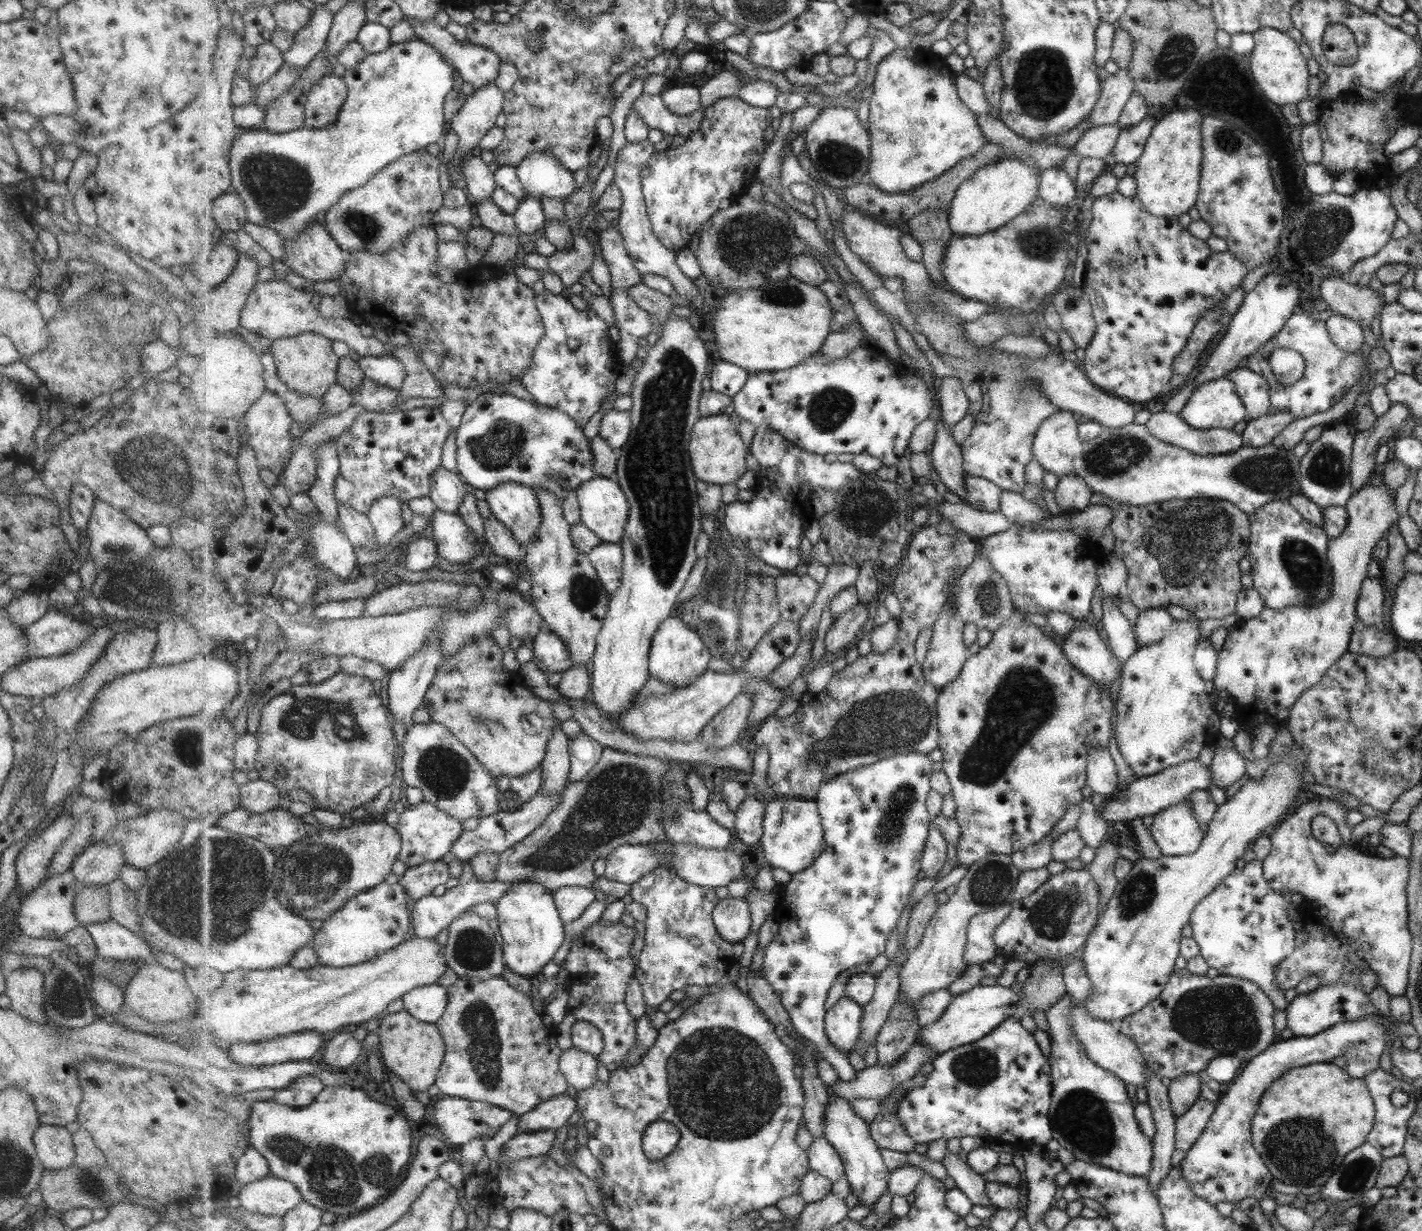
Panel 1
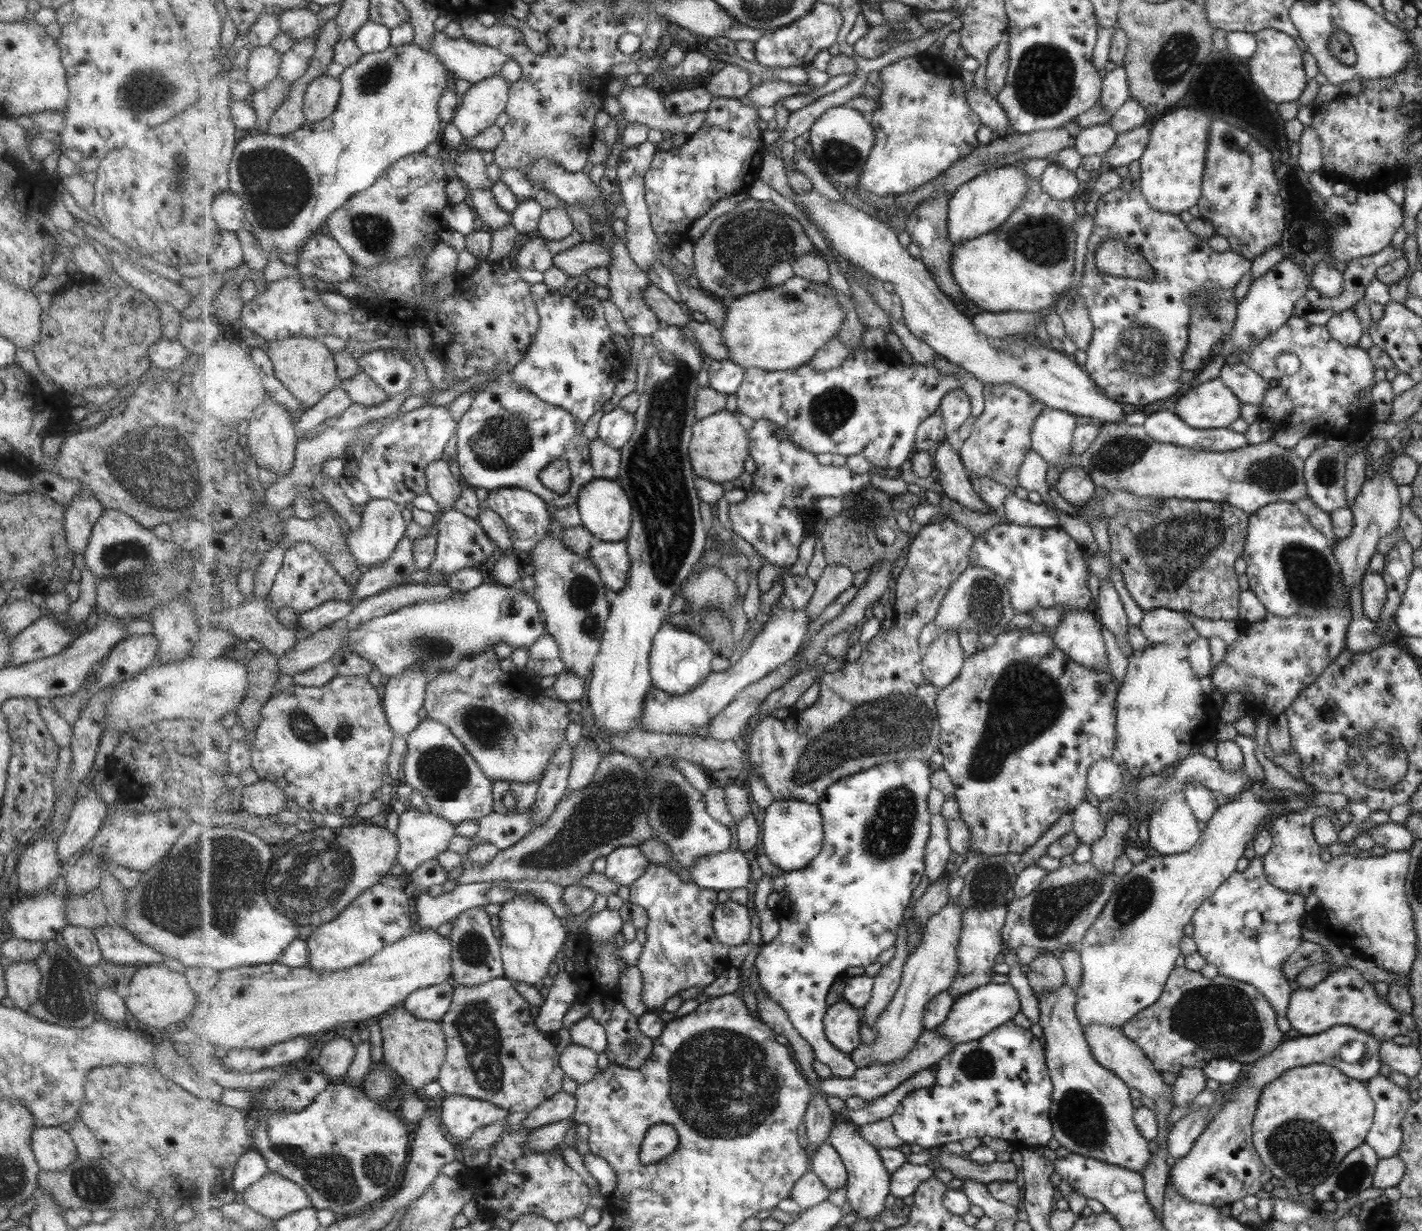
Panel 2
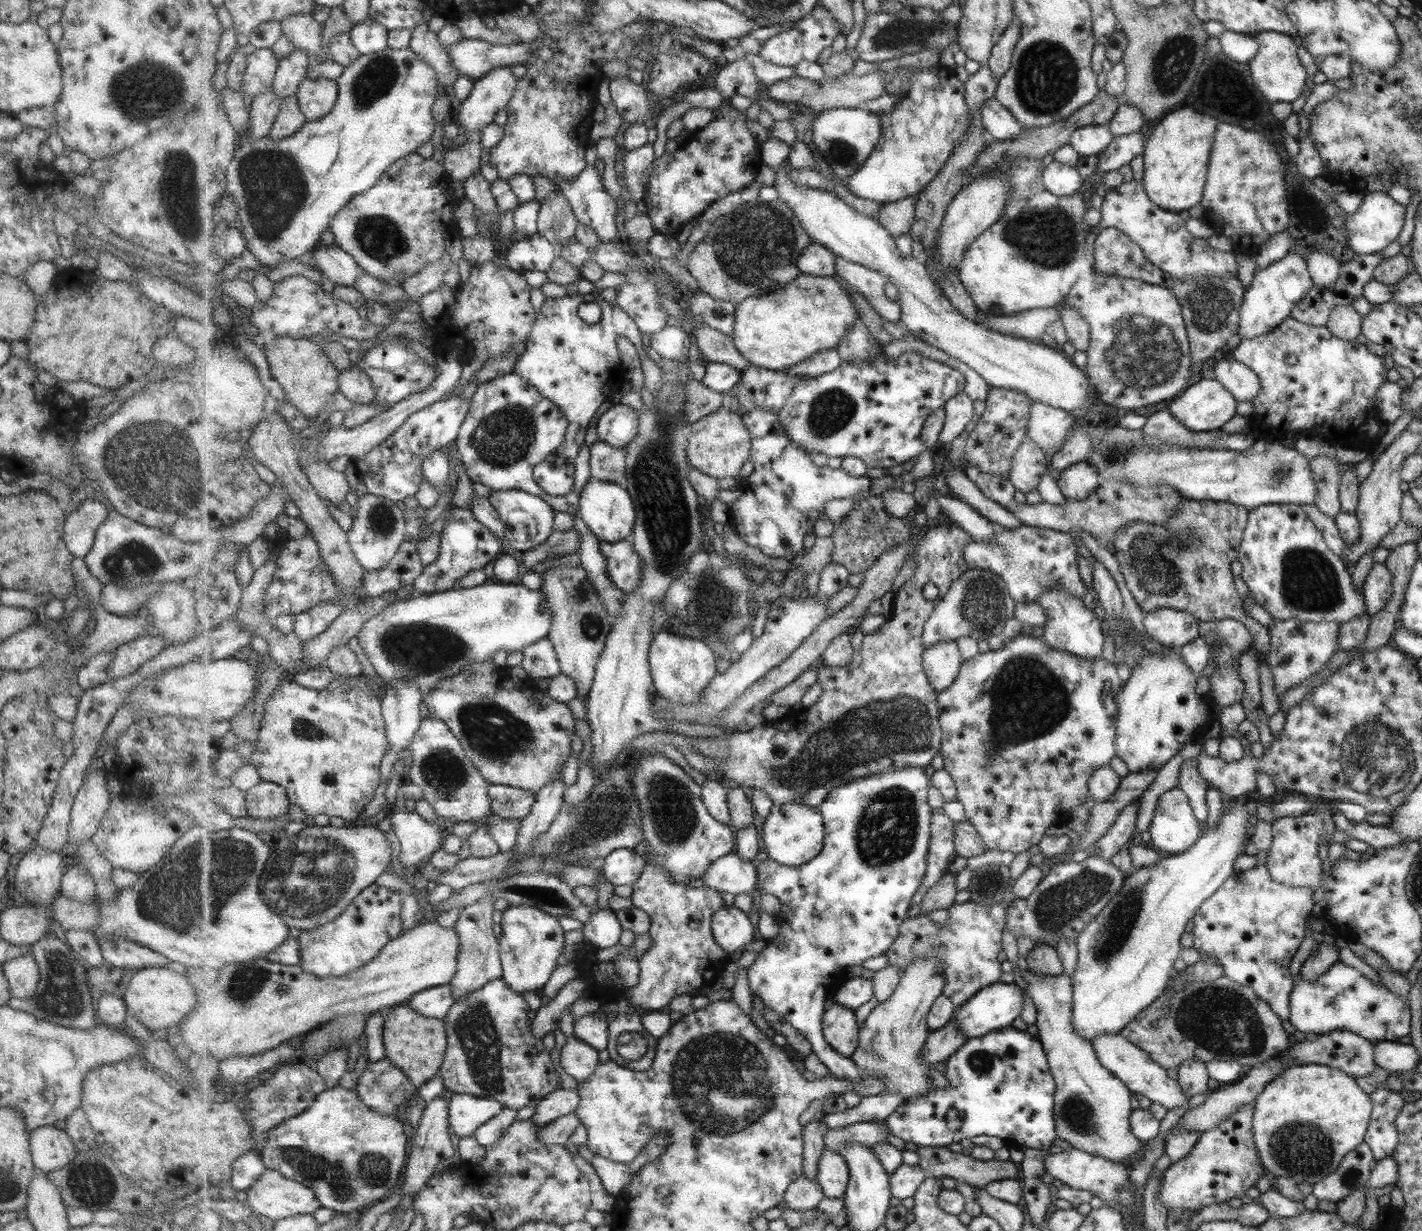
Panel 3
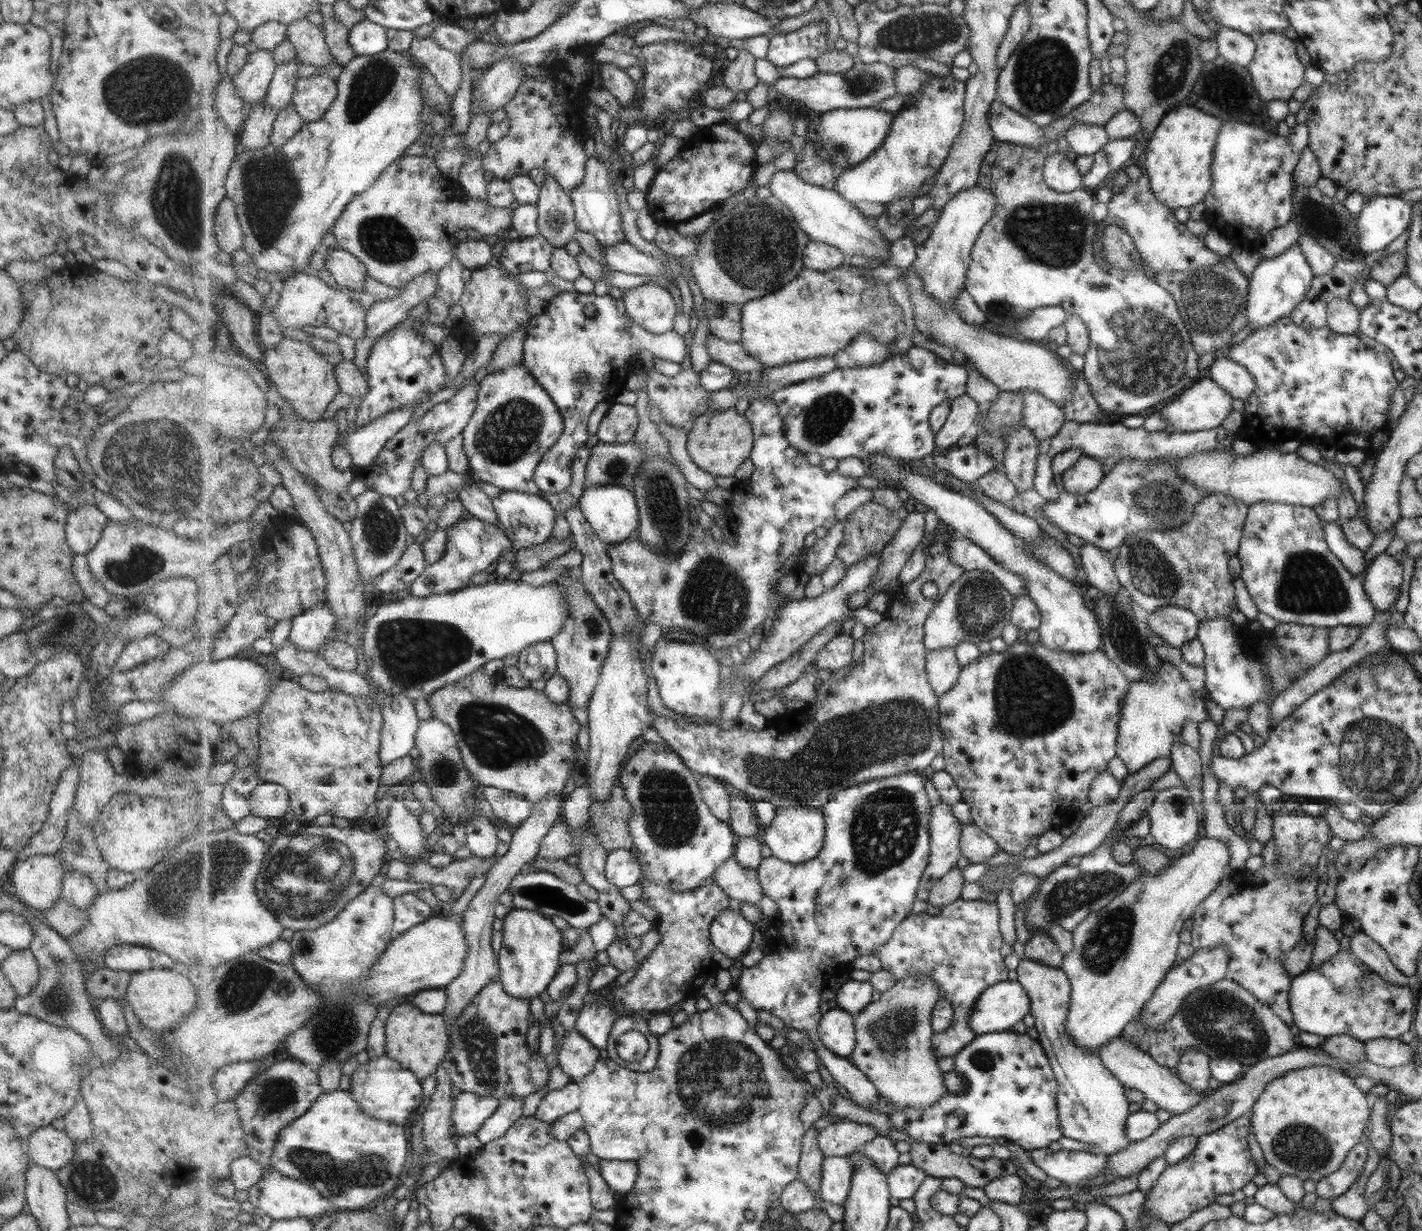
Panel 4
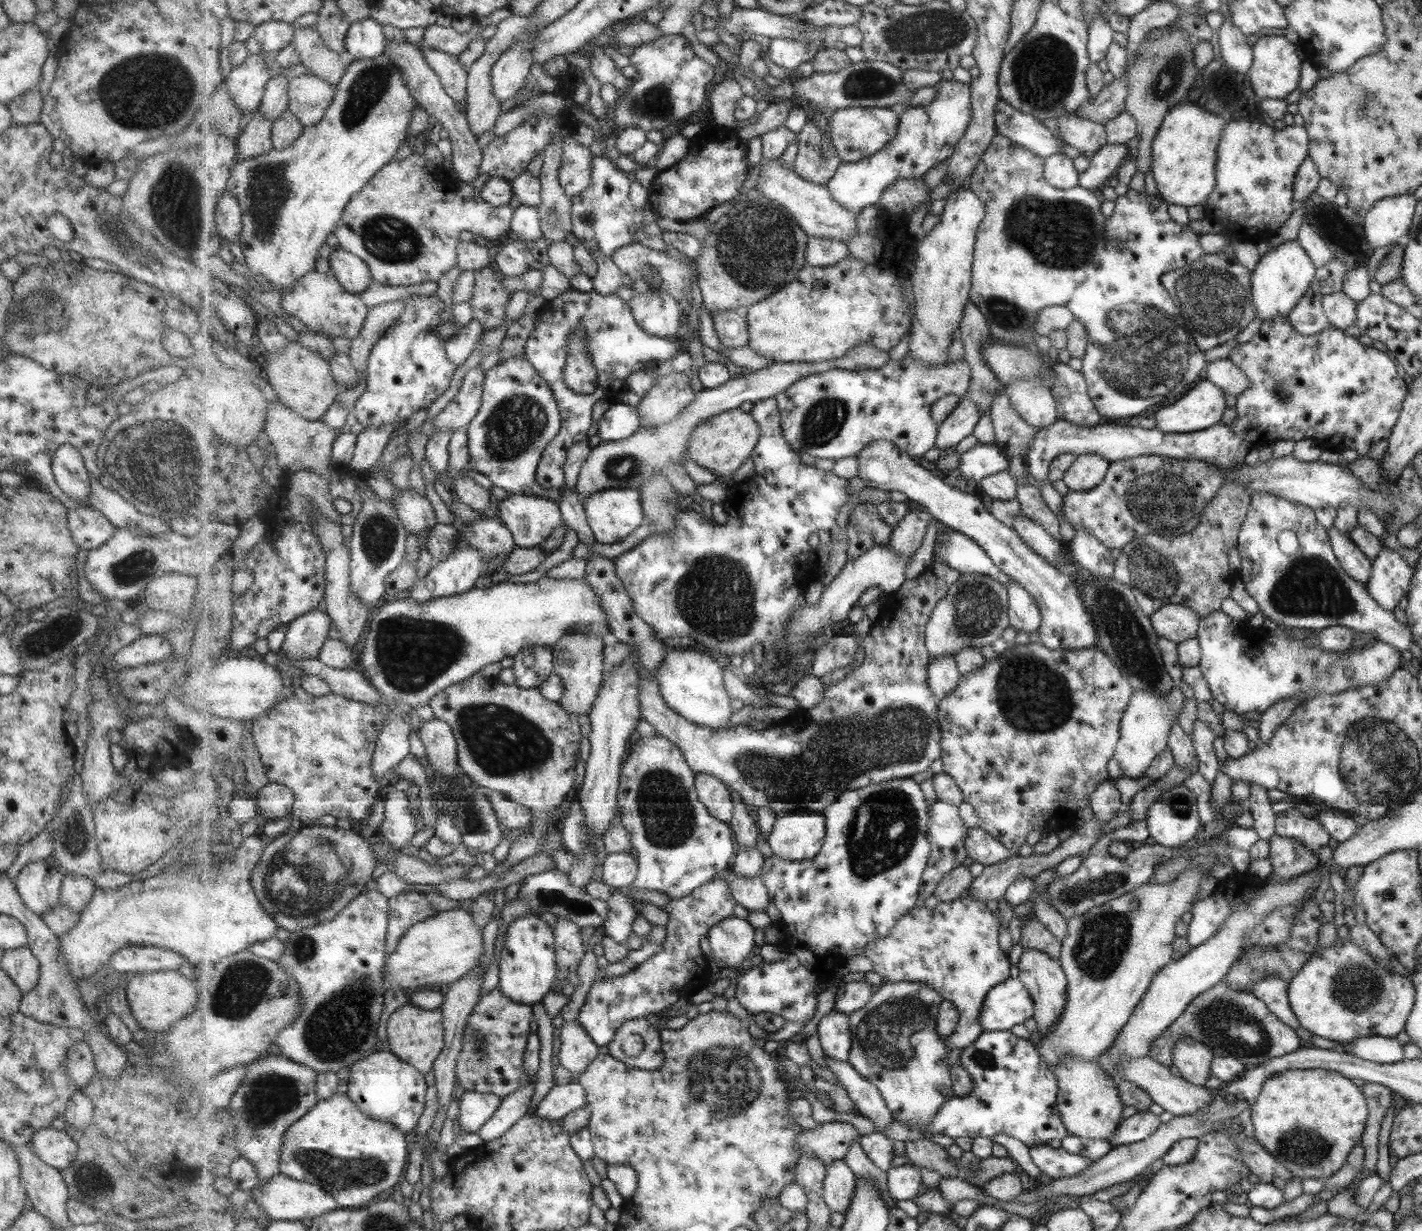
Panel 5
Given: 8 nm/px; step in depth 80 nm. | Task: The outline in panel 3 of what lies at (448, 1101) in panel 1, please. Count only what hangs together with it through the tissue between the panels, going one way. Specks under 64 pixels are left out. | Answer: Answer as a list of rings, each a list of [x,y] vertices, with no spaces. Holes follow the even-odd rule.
[[[454,1093],[449,1095],[449,1100],[449,1123],[458,1139],[474,1136],[482,1125],[504,1110],[497,1100],[473,1094]]]

